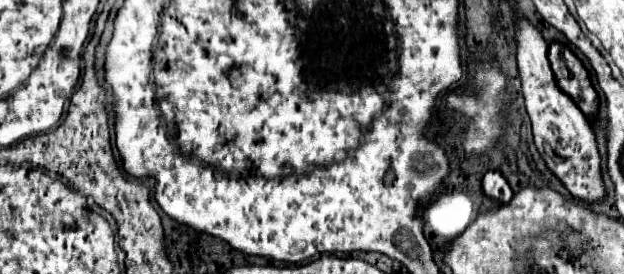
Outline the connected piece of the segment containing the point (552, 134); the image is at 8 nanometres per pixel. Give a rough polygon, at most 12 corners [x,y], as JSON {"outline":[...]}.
{"outline":[[516,21],[534,143],[572,197],[608,195],[596,135],[564,95],[548,45]]}

